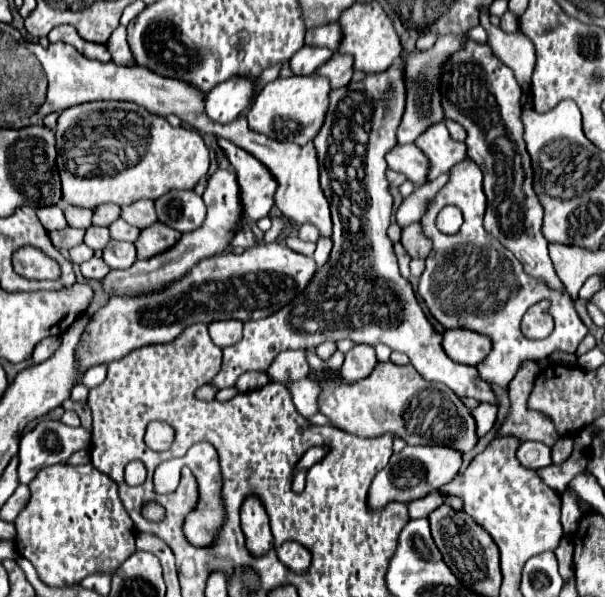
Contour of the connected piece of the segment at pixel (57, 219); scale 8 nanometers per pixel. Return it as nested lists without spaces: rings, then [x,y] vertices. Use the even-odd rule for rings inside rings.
[[[52,204],[52,206],[44,206],[44,208],[36,208],[36,214],[42,222],[42,226],[50,232],[50,230],[60,230],[66,228],[66,218],[60,210],[60,206]]]

